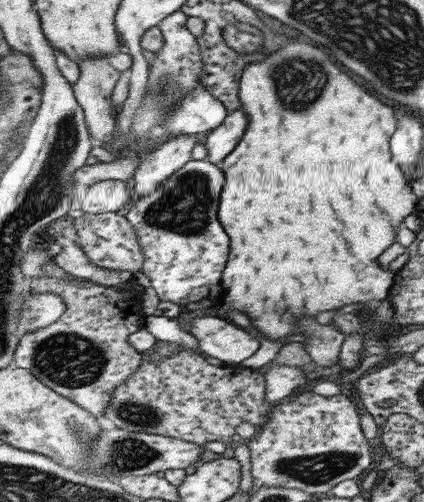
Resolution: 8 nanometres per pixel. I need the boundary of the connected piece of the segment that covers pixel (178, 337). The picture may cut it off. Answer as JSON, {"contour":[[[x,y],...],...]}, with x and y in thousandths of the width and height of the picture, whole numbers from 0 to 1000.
{"contour":[[[363,625],[347,631],[342,651],[373,677],[401,681],[434,695],[467,697],[472,679],[448,659],[434,659],[413,633],[373,631]]]}

